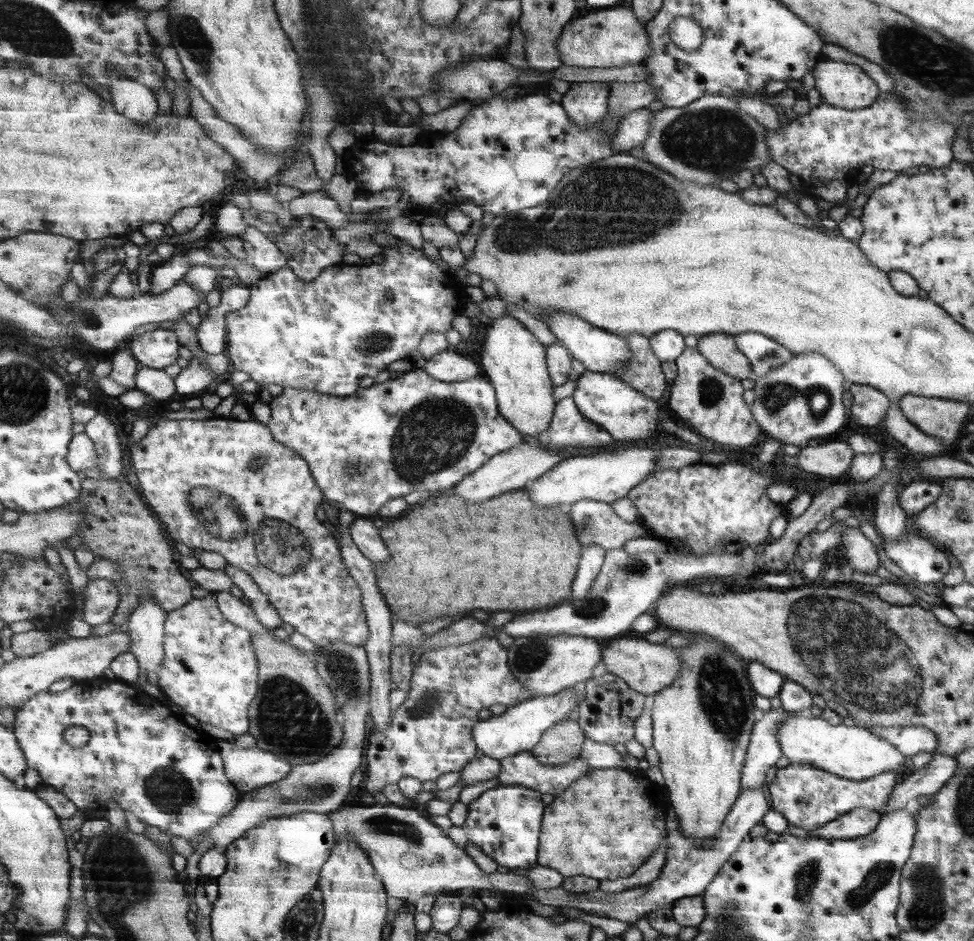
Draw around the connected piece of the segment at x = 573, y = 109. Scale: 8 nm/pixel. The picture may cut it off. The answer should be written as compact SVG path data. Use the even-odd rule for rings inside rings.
M572 83L572 88L563 96L562 103L573 124L578 128L590 128L608 118L609 97L609 83Z

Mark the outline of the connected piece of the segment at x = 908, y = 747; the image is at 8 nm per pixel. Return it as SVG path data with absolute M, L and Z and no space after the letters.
M923 726L871 727L868 731L895 746L903 756L925 751L933 753L935 748L934 734Z

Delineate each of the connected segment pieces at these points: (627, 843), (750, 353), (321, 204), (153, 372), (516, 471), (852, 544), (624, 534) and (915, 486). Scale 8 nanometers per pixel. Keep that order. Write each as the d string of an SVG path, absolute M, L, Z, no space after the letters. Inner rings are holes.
M611 768L593 770L547 806L538 864L557 870L567 878L583 875L602 881L633 876L655 855L665 839L666 825L671 818L662 789L637 772Z
M745 332L732 336L739 352L750 362L751 371L761 378L768 371L777 369L791 360L793 354L777 344L773 338L762 336L757 332Z
M326 189L303 192L290 201L289 210L293 218L311 215L336 230L352 224L349 216L341 210L339 201L336 201Z
M141 367L136 377L136 388L151 395L156 401L178 398L175 379L163 369Z
M523 443L511 450L507 450L498 454L491 459L487 464L484 464L478 471L465 476L456 487L451 490L451 493L458 494L467 502L483 502L483 500L491 500L495 496L501 496L505 492L521 490L529 483L540 477L545 471L552 469L556 464L559 464L563 459L573 456L575 451L561 450L551 451L543 449L543 447L533 447L527 443Z
M847 527L838 535L840 544L846 549L847 564L851 565L855 572L862 572L870 576L875 574L880 565L875 545L857 527Z
M580 500L572 504L569 511L576 535L584 547L598 544L609 552L623 548L633 538L657 538L643 520L627 522L606 502Z
M917 480L908 486L902 487L898 492L898 503L909 516L917 514L924 506L931 504L940 495L938 484Z

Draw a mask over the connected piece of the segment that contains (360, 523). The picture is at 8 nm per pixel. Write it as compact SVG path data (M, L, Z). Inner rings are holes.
M358 517L349 528L350 536L361 552L376 565L383 566L390 556L390 550L381 536L380 528L373 524L373 518Z

